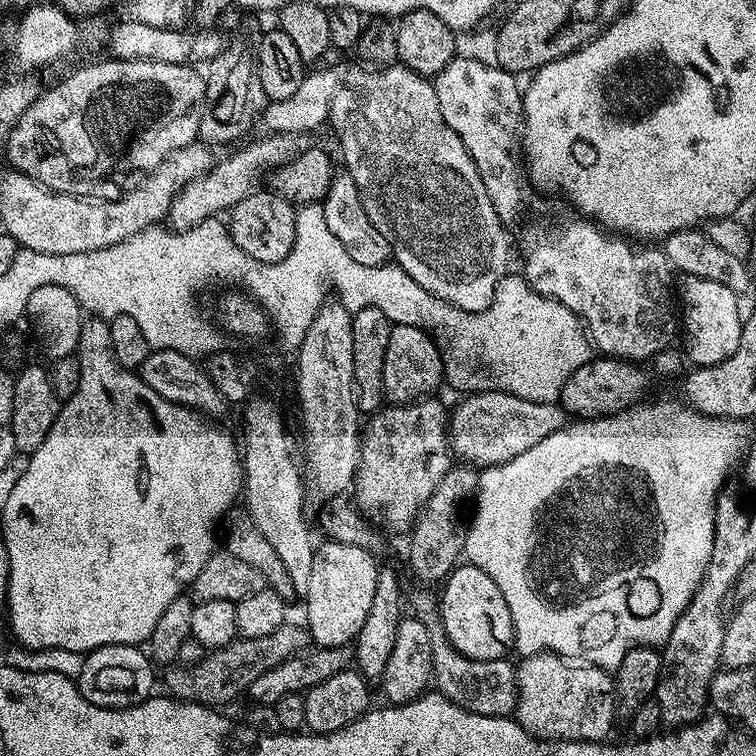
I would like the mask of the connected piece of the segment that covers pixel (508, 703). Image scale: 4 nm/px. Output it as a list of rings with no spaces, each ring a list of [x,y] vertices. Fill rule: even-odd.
[[[416,592],[410,596],[411,615],[430,634],[432,651],[432,678],[435,691],[441,692],[460,709],[487,716],[506,716],[515,711],[516,671],[509,659],[470,660],[461,654],[448,640],[446,630],[440,621],[440,605],[437,597],[428,592]]]

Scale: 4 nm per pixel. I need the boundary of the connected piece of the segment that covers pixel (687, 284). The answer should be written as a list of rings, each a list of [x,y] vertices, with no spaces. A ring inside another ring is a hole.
[[[684,276],[682,282],[684,285],[679,285],[678,288],[678,300],[682,305],[682,340],[684,336],[684,352],[689,356],[693,361],[691,362],[696,366],[707,366],[709,364],[717,364],[718,362],[722,362],[726,358],[730,358],[730,354],[732,353],[732,349],[734,347],[734,332],[732,336],[732,319],[736,316],[736,300],[738,300],[737,293],[732,292],[726,286],[722,286],[722,282],[714,282],[710,278],[698,278],[697,276]]]

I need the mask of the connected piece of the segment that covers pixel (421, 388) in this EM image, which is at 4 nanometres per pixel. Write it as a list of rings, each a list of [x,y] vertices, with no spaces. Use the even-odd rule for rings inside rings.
[[[393,324],[390,330],[390,342],[386,345],[386,363],[382,366],[382,386],[384,398],[389,405],[411,404],[423,400],[441,383],[445,383],[444,358],[439,343],[425,329],[409,324]]]

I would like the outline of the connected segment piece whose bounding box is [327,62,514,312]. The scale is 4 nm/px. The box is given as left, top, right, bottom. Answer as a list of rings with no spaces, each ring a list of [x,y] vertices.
[[[393,62],[379,70],[372,71],[376,72],[368,72],[361,78],[360,89],[357,92],[347,92],[347,90],[337,92],[330,102],[327,119],[330,128],[332,124],[333,130],[336,131],[336,140],[340,143],[341,154],[344,155],[343,167],[350,174],[350,178],[354,178],[356,189],[364,203],[366,218],[370,218],[370,222],[374,222],[374,230],[378,230],[378,234],[386,238],[386,242],[394,253],[395,263],[399,264],[402,270],[406,270],[406,274],[410,274],[410,278],[414,278],[414,282],[418,282],[422,290],[434,294],[455,308],[461,308],[467,312],[481,312],[486,306],[490,306],[498,282],[510,272],[508,259],[511,258],[512,252],[514,256],[514,244],[513,241],[512,244],[508,241],[508,232],[504,229],[507,227],[494,210],[494,202],[490,202],[490,194],[486,194],[486,186],[482,186],[478,166],[474,166],[474,158],[470,158],[466,146],[462,146],[462,138],[458,138],[458,134],[454,134],[454,130],[446,126],[446,118],[442,118],[442,110],[438,110],[438,94],[434,94],[432,80],[427,76],[420,76],[414,70],[405,68],[399,62]]]

